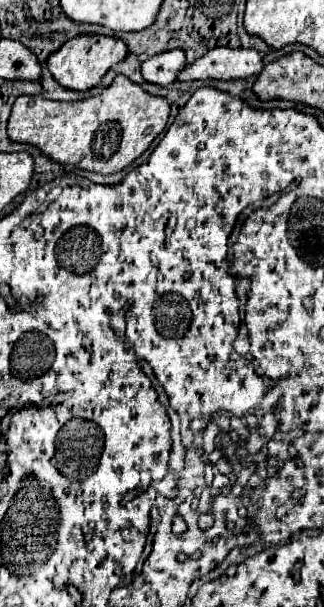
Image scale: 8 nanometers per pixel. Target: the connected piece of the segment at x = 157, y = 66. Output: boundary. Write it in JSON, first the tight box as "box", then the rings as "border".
{"box":[142,49,186,85],"border":[[[172,49],[168,53],[160,53],[142,63],[142,77],[154,85],[170,85],[176,81],[180,69],[184,69],[186,55],[182,49]]]}

